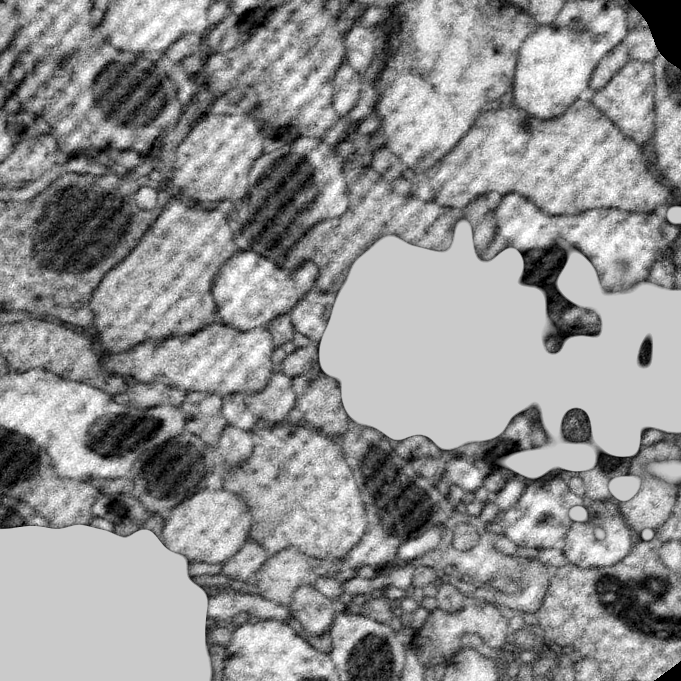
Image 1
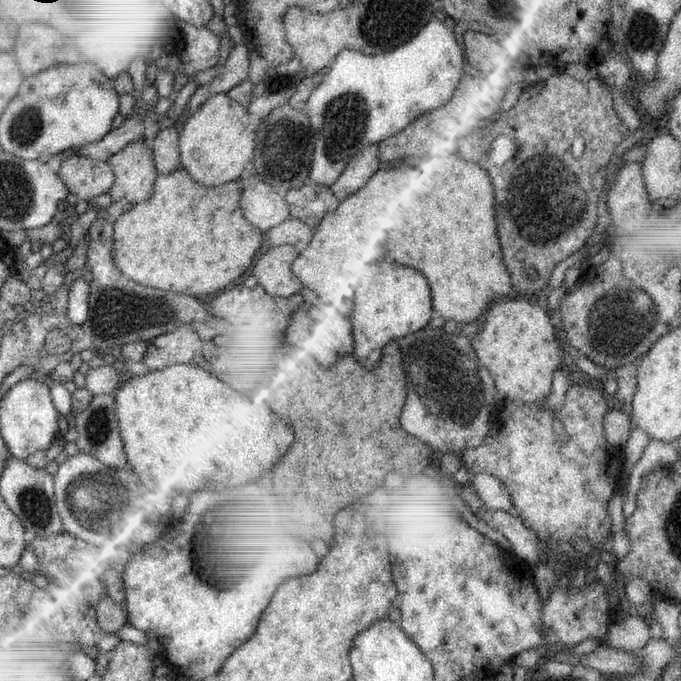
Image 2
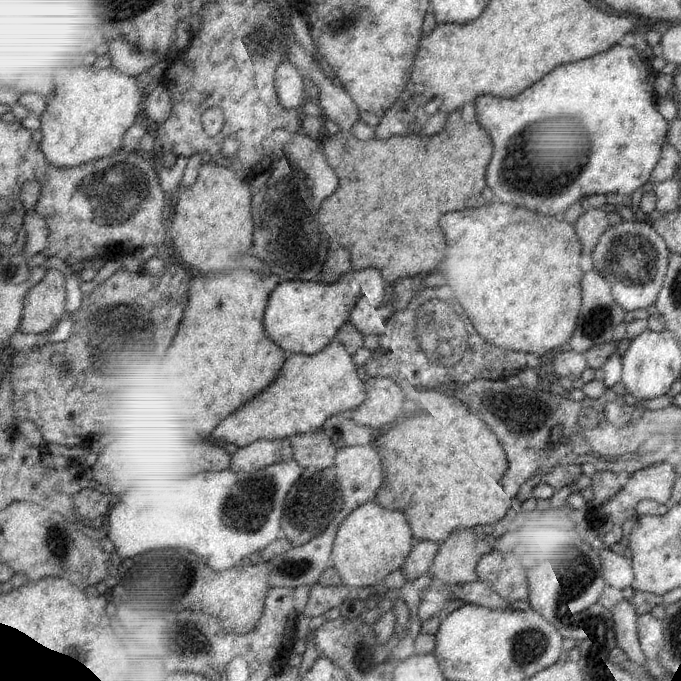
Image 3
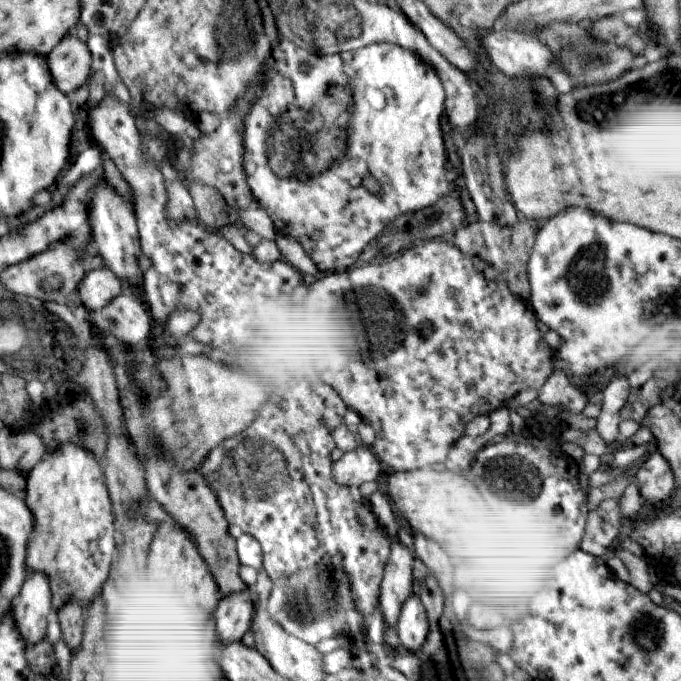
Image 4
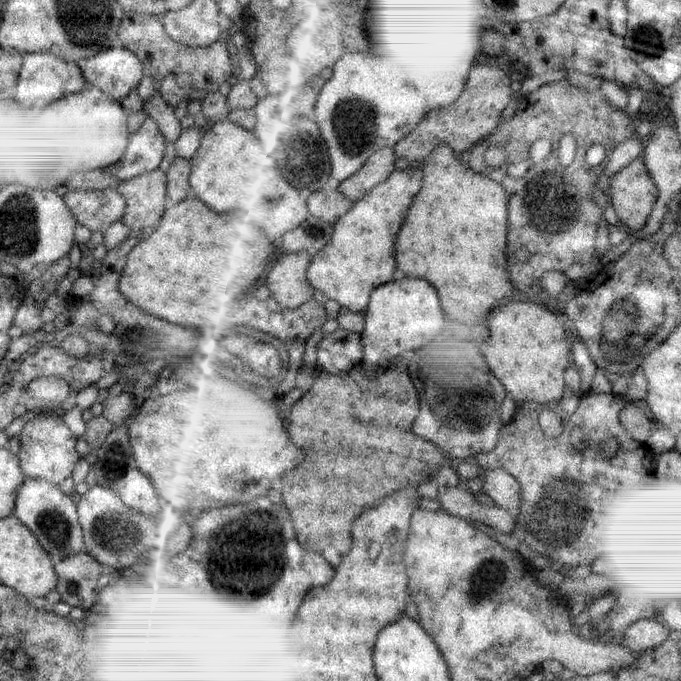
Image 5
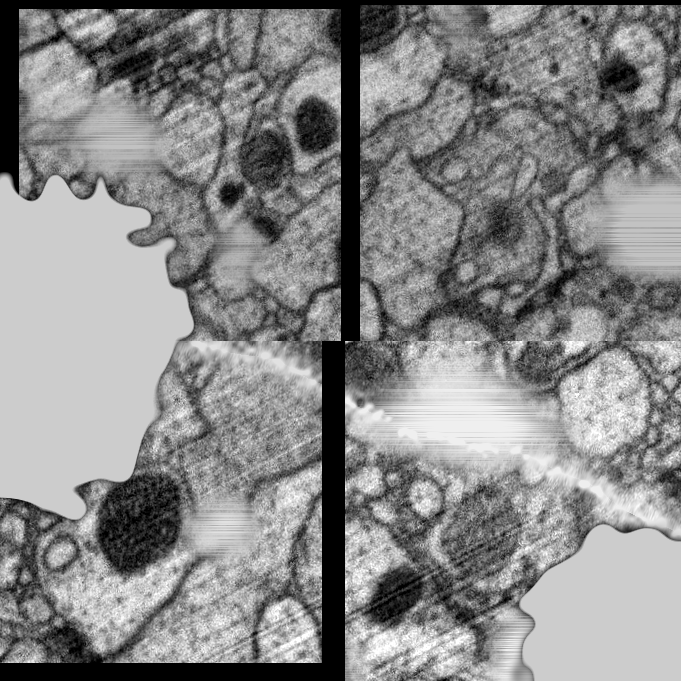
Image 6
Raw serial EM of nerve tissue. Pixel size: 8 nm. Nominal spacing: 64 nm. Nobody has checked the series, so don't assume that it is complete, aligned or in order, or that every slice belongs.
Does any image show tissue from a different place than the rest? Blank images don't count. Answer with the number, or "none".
4

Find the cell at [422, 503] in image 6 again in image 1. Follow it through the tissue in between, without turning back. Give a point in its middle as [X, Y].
[346, 89]

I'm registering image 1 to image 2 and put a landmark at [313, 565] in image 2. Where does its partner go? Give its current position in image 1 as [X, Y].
[511, 201]

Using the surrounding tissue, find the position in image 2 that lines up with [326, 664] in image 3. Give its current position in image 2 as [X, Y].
[201, 17]

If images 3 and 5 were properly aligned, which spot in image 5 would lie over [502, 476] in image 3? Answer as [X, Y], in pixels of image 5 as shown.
[124, 278]

